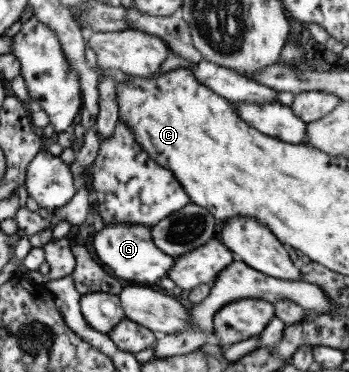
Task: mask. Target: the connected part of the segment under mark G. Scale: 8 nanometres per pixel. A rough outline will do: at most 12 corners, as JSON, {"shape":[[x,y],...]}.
{"shape":[[104,225],[92,246],[124,284],[157,288],[174,258],[143,225]]}

